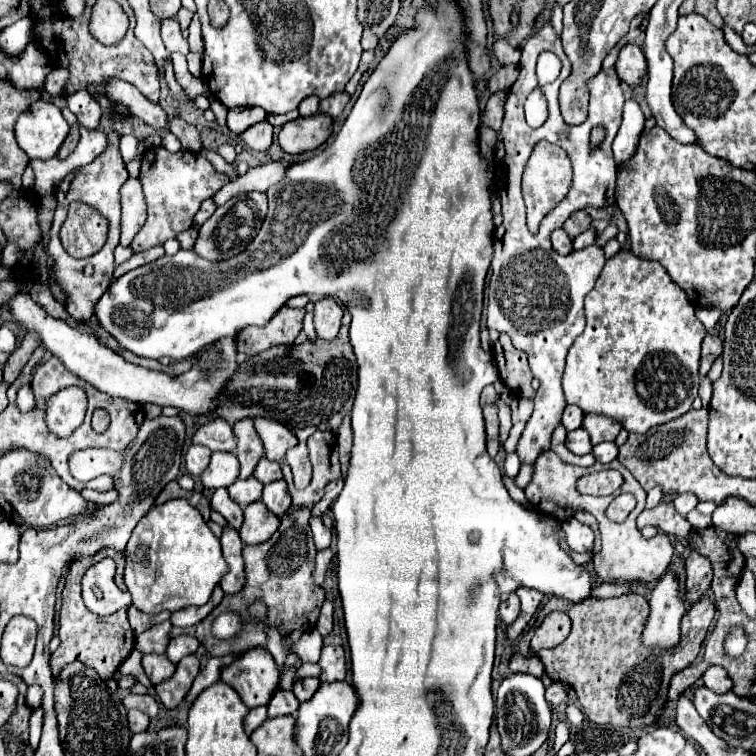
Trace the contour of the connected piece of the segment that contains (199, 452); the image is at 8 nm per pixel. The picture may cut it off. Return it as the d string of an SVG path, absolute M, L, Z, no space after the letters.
M192 444L184 456L184 462L186 462L186 472L192 474L192 476L200 476L206 468L208 468L208 462L210 462L210 450L206 446L196 446Z

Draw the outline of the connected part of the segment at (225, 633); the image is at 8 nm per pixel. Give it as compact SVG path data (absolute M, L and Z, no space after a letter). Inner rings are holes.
M222 614L212 624L216 638L232 638L240 628L240 618L236 614Z

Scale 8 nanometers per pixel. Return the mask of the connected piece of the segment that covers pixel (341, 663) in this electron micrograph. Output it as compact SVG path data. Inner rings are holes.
M324 646L322 656L318 660L318 666L322 668L322 674L320 674L322 682L344 680L344 676L346 676L344 648L342 646Z

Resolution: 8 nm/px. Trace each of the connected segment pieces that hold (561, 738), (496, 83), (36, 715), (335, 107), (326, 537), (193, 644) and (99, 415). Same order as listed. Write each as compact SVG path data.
M560 721L555 729L555 739L553 744L553 752L556 754L558 750L568 741L570 731L566 722Z
M516 64L502 66L502 68L488 80L488 89L490 93L495 93L498 92L498 90L504 90L504 88L510 88L517 78L518 68Z
M36 708L36 710L32 710L32 716L30 716L30 746L32 746L32 750L38 748L40 730L42 730L42 710Z
M338 92L334 96L328 96L326 100L320 102L320 112L326 112L326 114L336 118L336 116L342 114L344 106L348 104L348 100L350 100L350 94L346 94L346 92Z
M312 516L312 518L310 518L310 528L312 528L312 534L314 534L314 544L316 544L316 548L318 548L318 550L328 548L328 546L330 546L332 532L322 524L322 518Z
M180 634L176 638L170 640L168 644L168 650L166 650L166 656L170 662L180 662L184 656L188 654L194 654L198 650L200 642L194 638L194 636L188 636L188 634Z
M96 409L91 419L91 426L96 433L104 432L109 426L109 415L102 409Z

